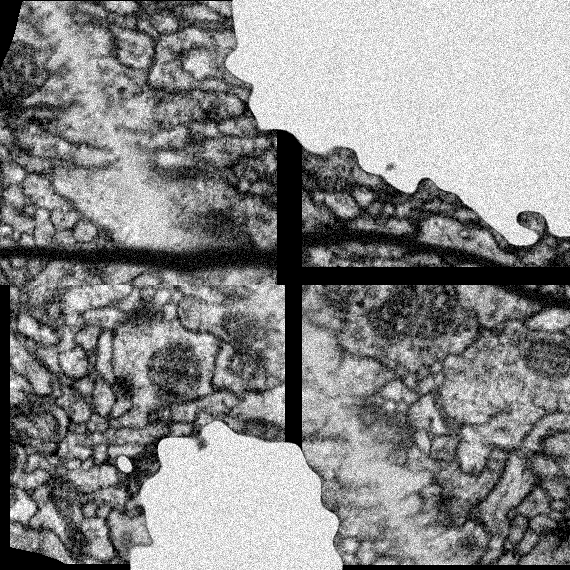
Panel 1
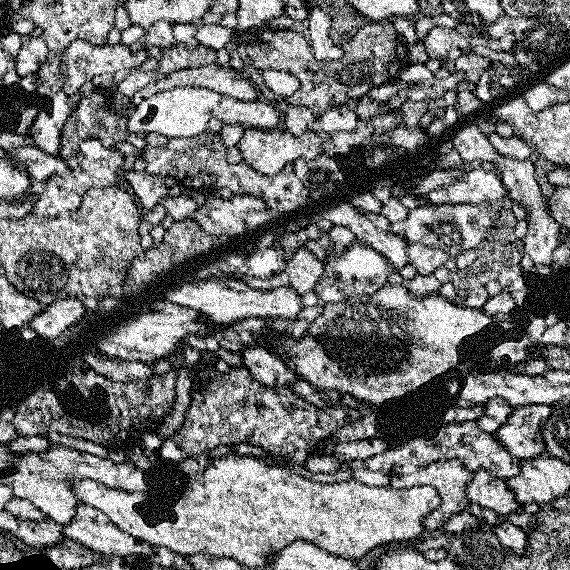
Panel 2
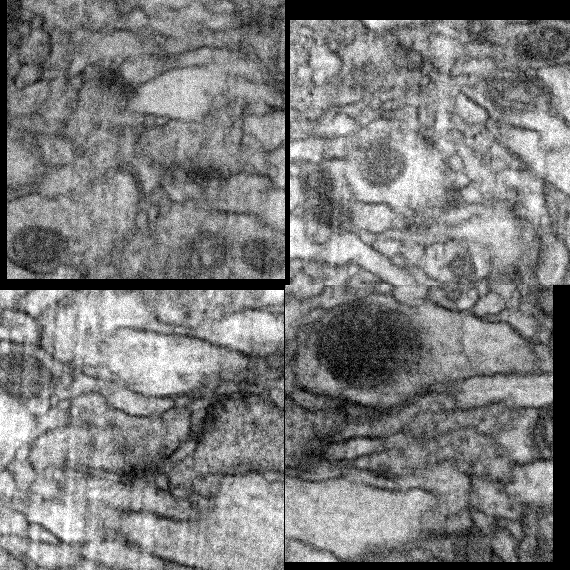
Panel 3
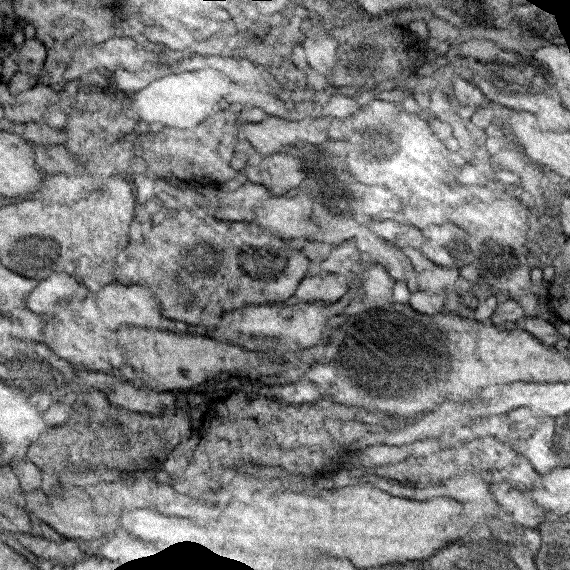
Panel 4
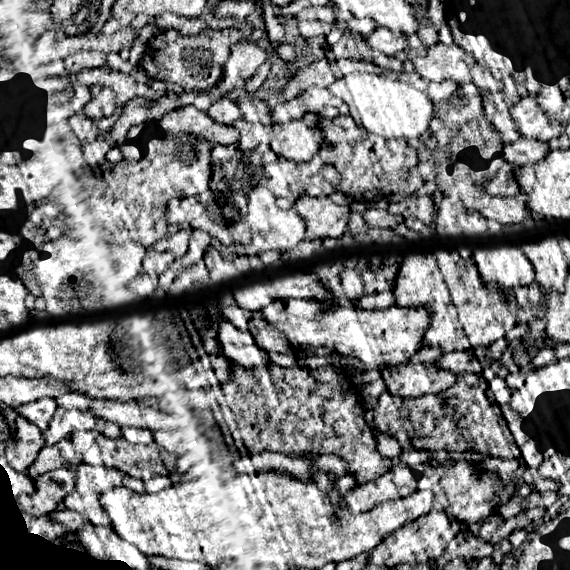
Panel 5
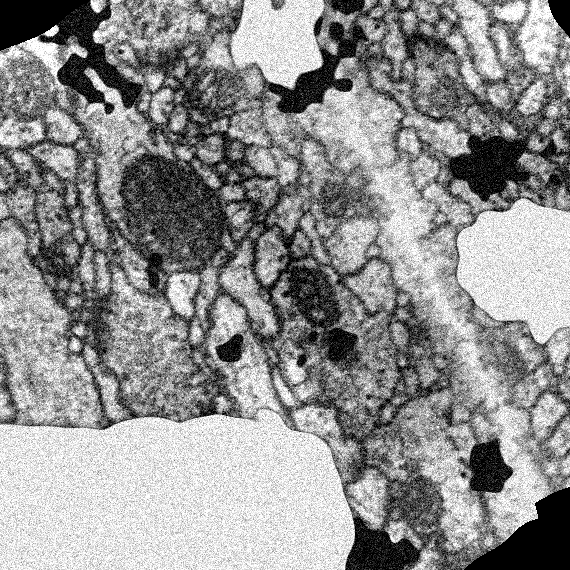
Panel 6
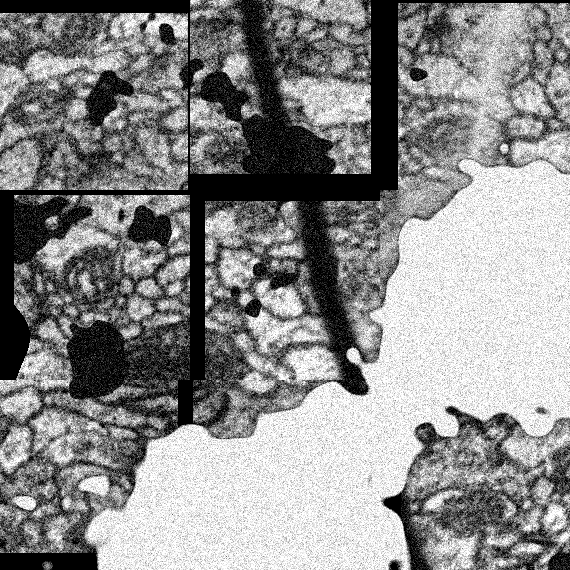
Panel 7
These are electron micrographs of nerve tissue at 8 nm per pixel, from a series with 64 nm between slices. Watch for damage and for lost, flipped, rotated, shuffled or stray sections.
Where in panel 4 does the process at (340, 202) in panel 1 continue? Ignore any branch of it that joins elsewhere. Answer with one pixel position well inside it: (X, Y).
(306, 389)

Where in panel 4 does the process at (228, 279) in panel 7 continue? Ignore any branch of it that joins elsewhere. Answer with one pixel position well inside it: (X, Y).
(344, 259)

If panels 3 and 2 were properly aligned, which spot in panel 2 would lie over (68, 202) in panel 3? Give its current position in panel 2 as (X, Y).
(71, 223)

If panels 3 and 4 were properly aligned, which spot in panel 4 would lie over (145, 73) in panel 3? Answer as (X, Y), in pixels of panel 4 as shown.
(139, 80)

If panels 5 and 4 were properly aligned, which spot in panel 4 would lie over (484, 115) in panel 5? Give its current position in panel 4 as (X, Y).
(86, 102)

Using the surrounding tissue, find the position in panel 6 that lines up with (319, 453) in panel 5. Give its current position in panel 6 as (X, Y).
(138, 411)

